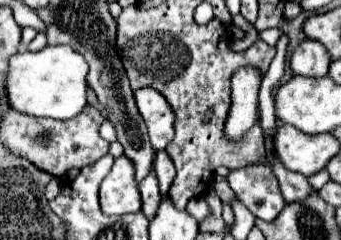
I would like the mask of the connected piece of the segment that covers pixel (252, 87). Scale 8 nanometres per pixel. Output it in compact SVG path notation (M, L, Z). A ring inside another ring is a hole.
M253 67L239 69L231 79L231 111L225 123L225 133L229 139L239 141L245 131L257 121L257 93L261 85L261 73Z

